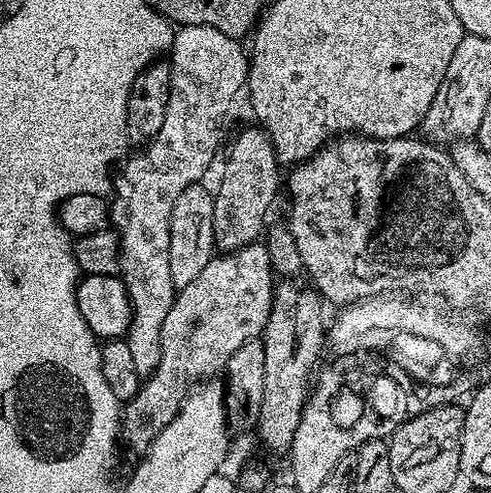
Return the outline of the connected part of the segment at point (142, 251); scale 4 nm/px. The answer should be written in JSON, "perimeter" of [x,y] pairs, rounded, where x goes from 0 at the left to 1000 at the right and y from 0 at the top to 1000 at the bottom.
{"perimeter":[[[373,53],[354,67],[352,91],[340,110],[348,138],[348,187],[340,203],[340,237],[332,260],[314,280],[305,280],[289,312],[273,320],[257,318],[234,353],[234,383],[226,394],[226,458],[246,485],[242,517],[242,562],[263,594],[263,615],[271,627],[259,692],[267,706],[267,732],[289,763],[316,755],[330,712],[332,653],[348,631],[356,582],[348,568],[348,422],[365,406],[373,381],[403,375],[426,345],[442,294],[450,288],[450,254],[466,213],[483,199],[483,189],[501,181],[507,164],[507,110],[485,79],[446,65],[428,53]]]}

